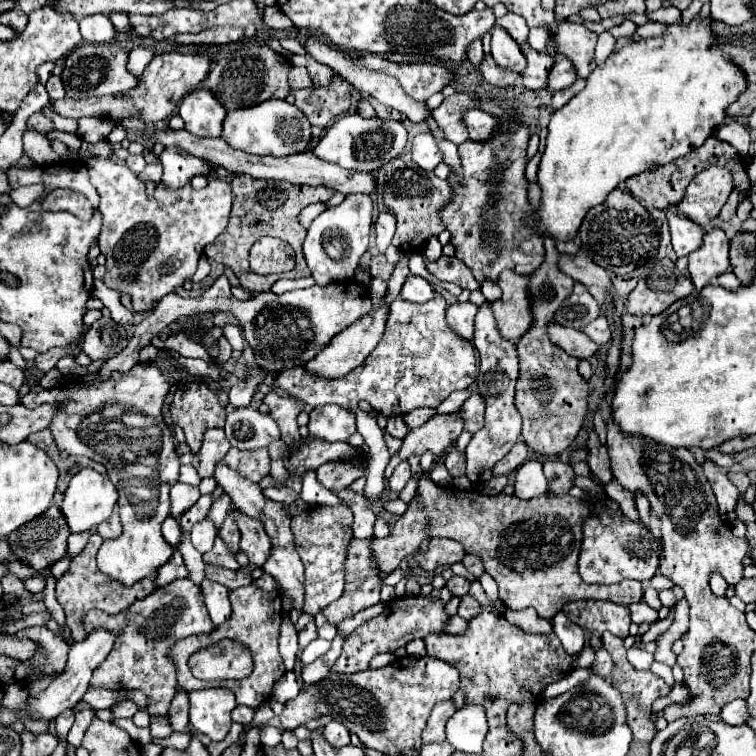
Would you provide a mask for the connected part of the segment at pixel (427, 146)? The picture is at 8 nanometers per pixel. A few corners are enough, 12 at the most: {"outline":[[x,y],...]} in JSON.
{"outline":[[431,133],[413,139],[413,161],[423,171],[441,163]]}

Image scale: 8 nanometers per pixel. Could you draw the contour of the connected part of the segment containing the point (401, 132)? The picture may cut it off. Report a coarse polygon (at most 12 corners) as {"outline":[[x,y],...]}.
{"outline":[[343,115],[311,153],[377,171],[401,155],[399,121]]}

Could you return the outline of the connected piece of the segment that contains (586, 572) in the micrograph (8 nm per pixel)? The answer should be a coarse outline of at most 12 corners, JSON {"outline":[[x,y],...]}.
{"outline":[[617,505],[585,521],[587,583],[649,581],[659,543]]}

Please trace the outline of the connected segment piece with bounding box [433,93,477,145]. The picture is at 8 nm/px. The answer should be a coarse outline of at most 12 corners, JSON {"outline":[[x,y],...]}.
{"outline":[[467,93],[445,97],[433,111],[445,139],[459,145],[469,139],[461,121],[465,107],[477,101]]}

